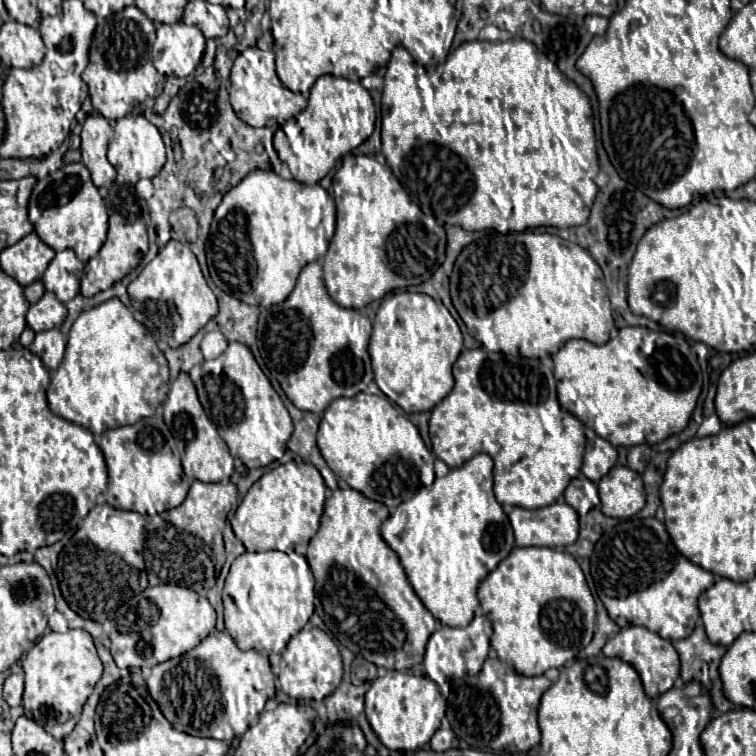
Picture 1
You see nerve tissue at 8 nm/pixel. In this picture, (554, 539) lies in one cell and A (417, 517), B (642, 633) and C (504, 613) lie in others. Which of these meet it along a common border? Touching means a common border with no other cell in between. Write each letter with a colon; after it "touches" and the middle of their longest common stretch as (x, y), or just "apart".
A: touches (512, 529)
B: apart
C: touches (539, 546)

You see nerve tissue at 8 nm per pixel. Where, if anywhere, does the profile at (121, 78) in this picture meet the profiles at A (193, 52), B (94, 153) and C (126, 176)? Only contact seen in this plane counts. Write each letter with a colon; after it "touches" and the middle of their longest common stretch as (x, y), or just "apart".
A: touches (155, 33)
B: touches (103, 116)
C: touches (124, 115)

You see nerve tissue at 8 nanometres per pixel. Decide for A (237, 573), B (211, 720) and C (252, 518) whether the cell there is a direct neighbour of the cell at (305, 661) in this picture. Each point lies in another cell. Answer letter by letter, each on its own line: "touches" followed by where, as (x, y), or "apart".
A: touches (294, 634)
B: touches (276, 680)
C: apart

